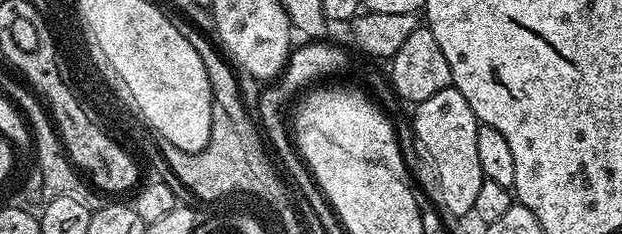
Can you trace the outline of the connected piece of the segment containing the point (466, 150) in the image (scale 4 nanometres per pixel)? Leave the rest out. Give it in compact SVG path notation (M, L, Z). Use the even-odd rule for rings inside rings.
M451 85L428 97L428 101L417 104L413 111L414 135L438 174L438 187L442 190L441 206L445 214L469 216L476 205L476 196L484 178L476 150L476 133L480 124L476 113L472 113L472 105L464 101L464 93Z

